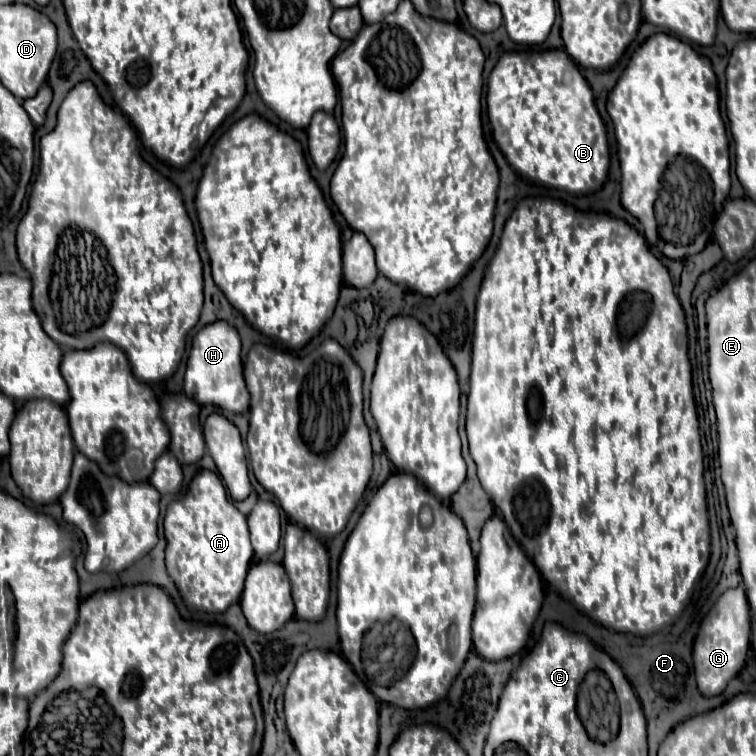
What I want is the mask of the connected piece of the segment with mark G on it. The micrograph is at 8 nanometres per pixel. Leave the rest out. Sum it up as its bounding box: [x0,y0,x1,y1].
[693,587,751,697]

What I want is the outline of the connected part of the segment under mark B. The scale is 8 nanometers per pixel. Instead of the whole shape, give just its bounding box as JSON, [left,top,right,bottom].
[487,49,609,197]

